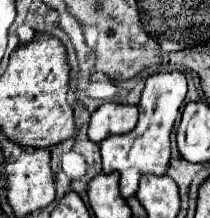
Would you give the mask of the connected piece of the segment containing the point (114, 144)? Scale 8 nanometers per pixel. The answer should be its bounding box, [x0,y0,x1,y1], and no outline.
[100,70,186,198]

